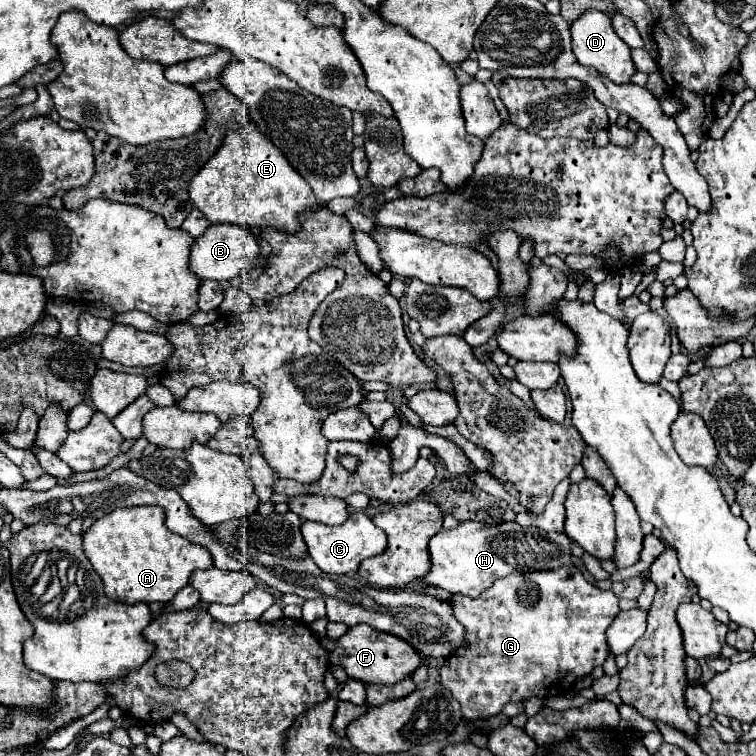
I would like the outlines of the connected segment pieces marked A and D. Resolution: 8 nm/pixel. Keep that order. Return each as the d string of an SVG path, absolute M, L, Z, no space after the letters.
M160 507L114 509L84 531L82 547L104 583L104 593L118 603L166 603L188 585L194 569L214 565L208 549L192 545L184 537L176 537L176 533L164 525Z
M588 9L586 13L582 13L582 17L572 21L570 31L572 31L572 49L580 65L596 67L602 75L610 77L614 83L628 83L630 77L636 73L634 63L630 59L630 47L624 45L620 37L616 37L610 15L604 15L602 11L596 9Z

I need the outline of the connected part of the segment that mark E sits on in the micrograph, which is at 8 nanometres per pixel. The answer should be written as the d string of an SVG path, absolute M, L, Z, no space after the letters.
M248 121L240 129L230 129L220 145L220 149L212 155L208 165L192 177L188 185L188 193L192 203L206 215L210 223L234 223L240 227L276 227L280 231L298 231L298 215L316 207L322 207L324 203L316 201L312 189L308 189L306 181L298 177L298 173L288 165L288 159L280 149L268 141L258 129L254 121Z

